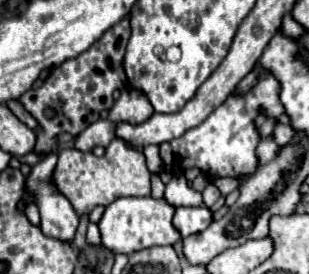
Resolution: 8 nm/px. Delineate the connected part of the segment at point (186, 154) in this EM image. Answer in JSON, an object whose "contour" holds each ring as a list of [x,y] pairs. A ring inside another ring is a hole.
{"contour":[[[262,70],[256,78],[256,84],[248,92],[244,94],[232,92],[202,124],[190,128],[184,136],[176,140],[160,144],[160,158],[168,168],[172,168],[172,158],[180,164],[182,170],[198,168],[206,178],[250,176],[260,166],[256,156],[256,146],[262,140],[254,120],[260,114],[276,120],[284,112],[286,110],[280,102],[280,82],[276,82],[272,72]]]}

